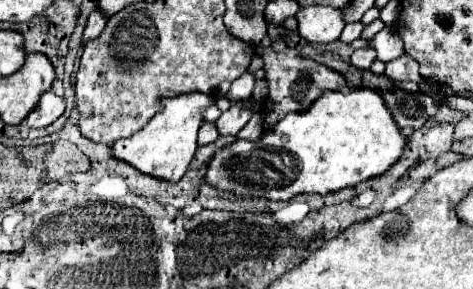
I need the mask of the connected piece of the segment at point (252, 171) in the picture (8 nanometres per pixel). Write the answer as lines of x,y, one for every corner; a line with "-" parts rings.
373,89
353,91
325,91
309,109
301,113
287,113
273,129
267,129
261,139
247,141
237,139
231,145
219,149
207,163
207,173
201,185
209,185
217,191
229,191
235,195
265,197
269,201
289,201
299,193
331,193
343,187
353,187
365,179
385,173
401,155
405,137
399,133
389,109

